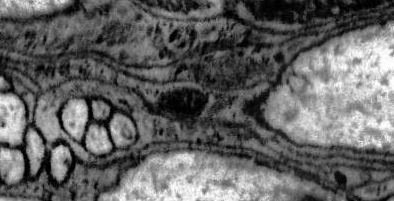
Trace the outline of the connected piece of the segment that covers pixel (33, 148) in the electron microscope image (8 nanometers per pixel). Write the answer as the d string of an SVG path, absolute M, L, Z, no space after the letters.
M31 126L27 130L27 138L25 138L25 156L27 156L27 166L29 166L29 178L33 178L33 174L37 174L37 170L41 170L41 166L45 166L47 162L47 148L45 142L41 138L41 134Z

